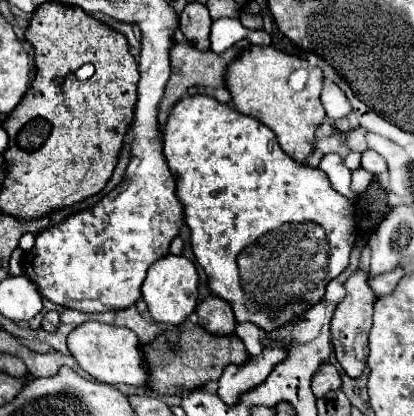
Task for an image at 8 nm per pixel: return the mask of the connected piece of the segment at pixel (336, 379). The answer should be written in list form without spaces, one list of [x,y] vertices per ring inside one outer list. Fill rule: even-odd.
[[[330,362],[322,364],[316,370],[316,374],[312,376],[312,392],[316,394],[316,398],[320,398],[320,396],[328,394],[330,390],[338,390],[338,388],[340,388],[340,374],[338,374],[338,370]]]

